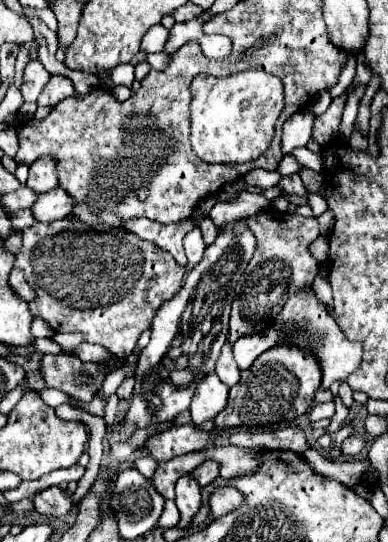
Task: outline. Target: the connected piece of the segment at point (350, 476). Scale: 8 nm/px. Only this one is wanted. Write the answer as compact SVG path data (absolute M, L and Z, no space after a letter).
M309 449L305 453L305 459L315 467L317 473L321 475L327 475L343 485L349 485L353 487L355 483L361 481L361 477L365 475L365 471L371 467L371 463L367 459L363 461L347 461L347 463L337 463L337 461L331 461L331 459L325 459L319 451L315 449Z

